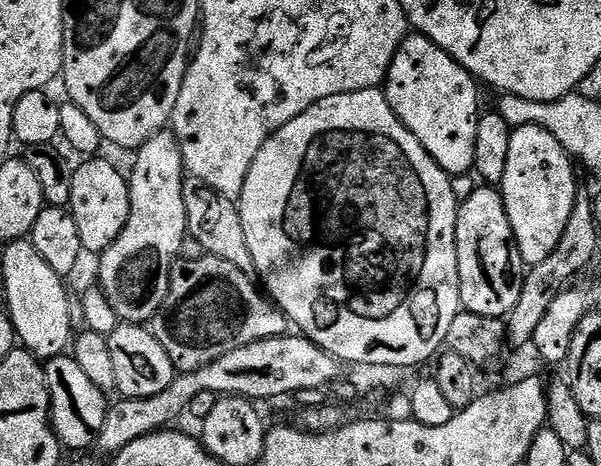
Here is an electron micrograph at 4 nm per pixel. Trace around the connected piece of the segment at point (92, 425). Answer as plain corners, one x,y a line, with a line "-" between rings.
61,355
51,358
44,370
52,404
52,430
61,446
68,449
92,449
106,423
109,398
78,367
75,356

